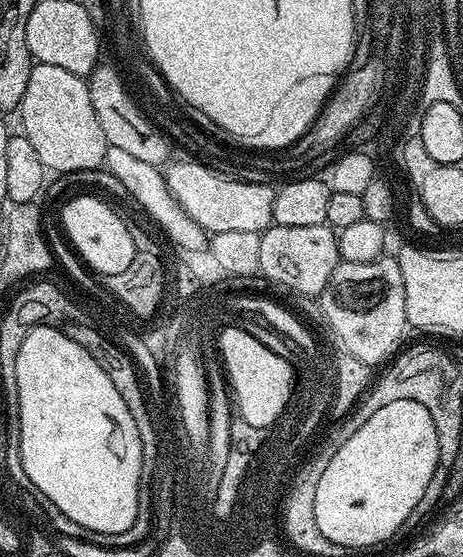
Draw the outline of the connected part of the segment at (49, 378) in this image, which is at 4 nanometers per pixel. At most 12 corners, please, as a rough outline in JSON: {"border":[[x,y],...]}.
{"border":[[89,351],[17,355],[24,478],[89,531],[141,517],[141,435]]}

